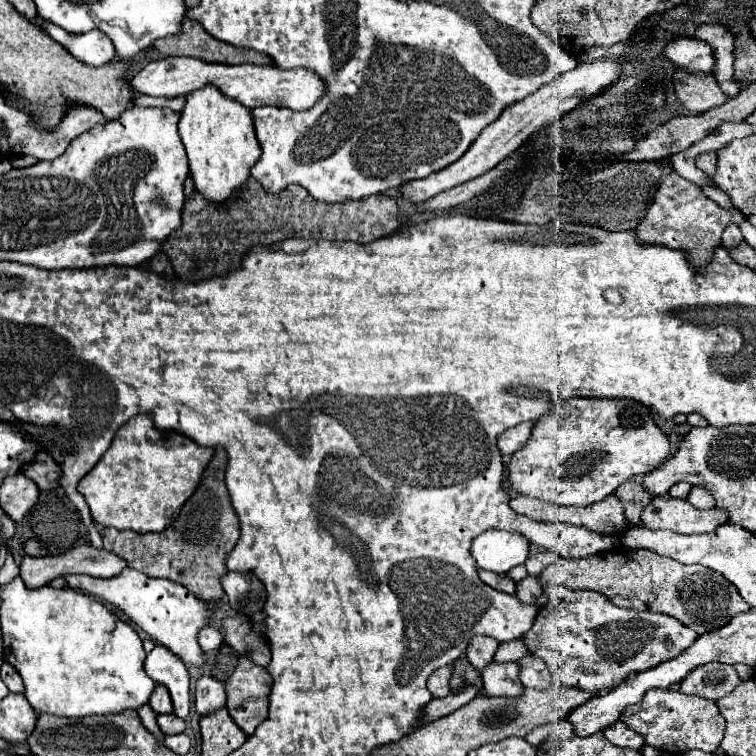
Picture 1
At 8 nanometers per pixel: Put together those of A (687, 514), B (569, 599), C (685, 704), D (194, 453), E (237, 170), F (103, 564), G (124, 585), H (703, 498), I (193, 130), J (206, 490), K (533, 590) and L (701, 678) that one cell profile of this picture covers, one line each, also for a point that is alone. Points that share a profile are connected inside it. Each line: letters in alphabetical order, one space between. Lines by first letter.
A
B
C
D
E I
F
G
H
J
K
L

